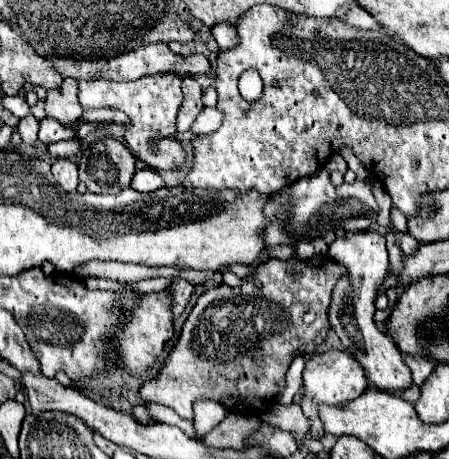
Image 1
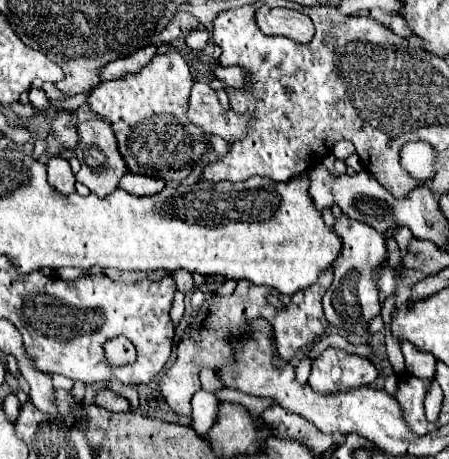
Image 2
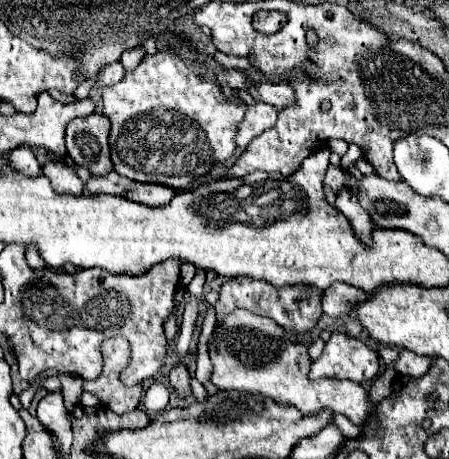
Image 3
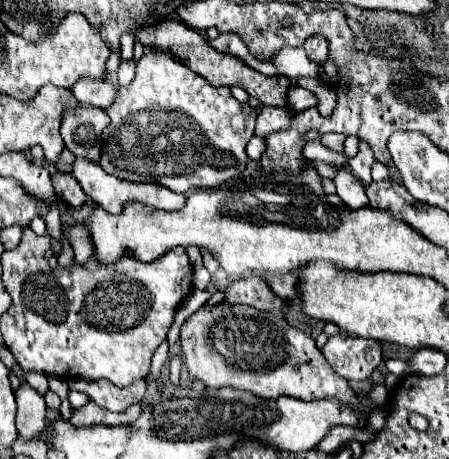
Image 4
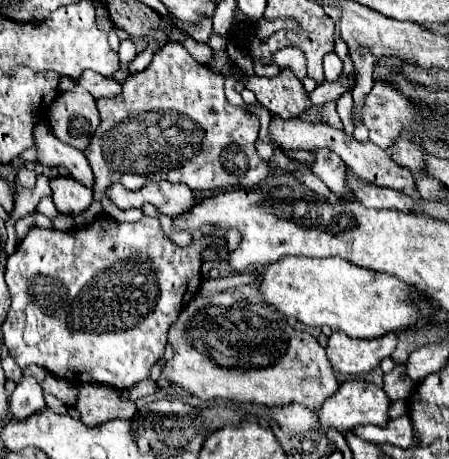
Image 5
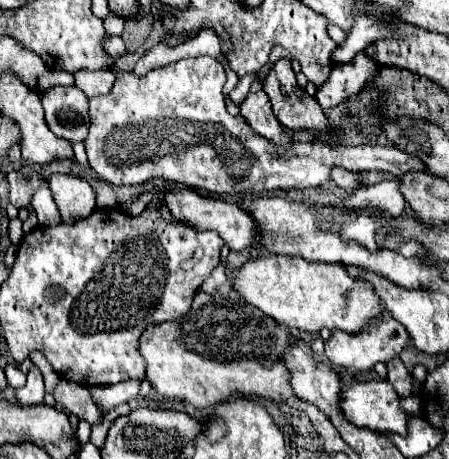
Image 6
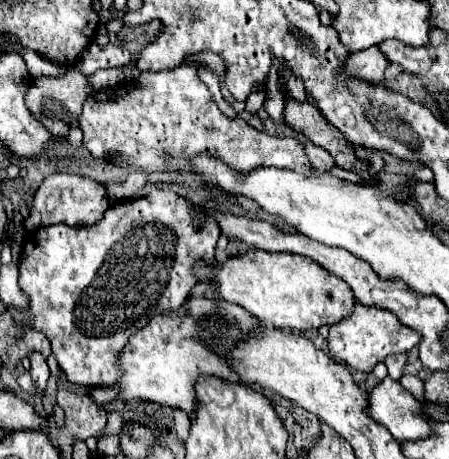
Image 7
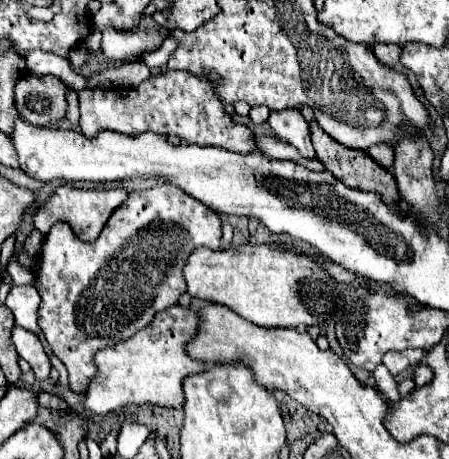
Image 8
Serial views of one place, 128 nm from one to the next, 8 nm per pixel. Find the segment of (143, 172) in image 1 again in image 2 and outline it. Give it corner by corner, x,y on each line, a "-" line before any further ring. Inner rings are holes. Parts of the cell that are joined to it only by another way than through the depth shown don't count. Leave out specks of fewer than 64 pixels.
128,172
128,174
124,176
124,180
120,182
120,188
124,188
126,192
132,192
132,194
136,194
136,196
144,196
144,194
150,196
150,194
160,192
160,188
164,188
164,180

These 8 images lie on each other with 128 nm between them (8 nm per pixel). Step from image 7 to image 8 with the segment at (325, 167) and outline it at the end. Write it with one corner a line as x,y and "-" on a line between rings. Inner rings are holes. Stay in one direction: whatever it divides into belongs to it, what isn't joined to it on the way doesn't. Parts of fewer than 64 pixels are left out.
294,108
274,110
274,112
270,112
268,124
284,142
296,146
302,156
306,156
306,158
316,156
314,146
310,142
308,122
302,118
302,114
298,110
294,110

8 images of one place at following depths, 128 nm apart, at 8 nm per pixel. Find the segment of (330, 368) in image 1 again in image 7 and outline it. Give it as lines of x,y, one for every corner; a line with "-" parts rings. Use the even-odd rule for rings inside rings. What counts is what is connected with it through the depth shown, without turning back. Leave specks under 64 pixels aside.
356,304
354,314
348,320
330,326
330,336
328,336
330,356
338,362
352,366
358,372
372,372
372,368
378,362
384,362
386,356
408,352
418,344
420,344
420,336
408,330
408,326
400,324
400,320
392,312
364,304

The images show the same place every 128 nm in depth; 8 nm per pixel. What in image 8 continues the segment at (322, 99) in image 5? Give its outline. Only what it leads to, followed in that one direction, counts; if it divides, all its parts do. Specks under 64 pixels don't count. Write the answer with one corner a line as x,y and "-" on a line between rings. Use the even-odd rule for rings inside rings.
374,44
372,52
374,52
376,60
388,68
396,66
400,60
400,46
396,46
396,44

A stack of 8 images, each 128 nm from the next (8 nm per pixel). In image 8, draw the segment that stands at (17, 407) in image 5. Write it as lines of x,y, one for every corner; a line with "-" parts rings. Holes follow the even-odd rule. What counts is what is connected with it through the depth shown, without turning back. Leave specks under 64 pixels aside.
16,326
14,328
14,344
16,344
16,350
18,354
32,366
32,372
38,380
46,380
48,378
48,372
50,372
50,358
46,356
40,340
36,334

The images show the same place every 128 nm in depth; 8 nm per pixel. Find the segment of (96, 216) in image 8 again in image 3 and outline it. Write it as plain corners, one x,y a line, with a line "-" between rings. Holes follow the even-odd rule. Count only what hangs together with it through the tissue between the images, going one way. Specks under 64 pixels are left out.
62,158
58,160
50,160
46,164
42,164
42,174
50,180
52,188
60,194
74,194
80,196
84,186
74,170
74,166
68,166

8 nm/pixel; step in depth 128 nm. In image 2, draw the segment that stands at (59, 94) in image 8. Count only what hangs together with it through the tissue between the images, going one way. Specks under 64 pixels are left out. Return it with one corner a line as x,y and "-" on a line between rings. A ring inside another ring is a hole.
106,120
84,122
84,124
78,126
78,134
80,134
80,144
78,144
78,148
74,152
76,152
76,158
80,160
82,168
76,174
76,178
84,186
88,186
90,192
94,192
96,196
104,198
104,196
112,194
118,188
120,178
128,172
126,162
124,162
124,158
118,152
116,136
114,136
114,132
112,132
112,128
110,128
110,124

